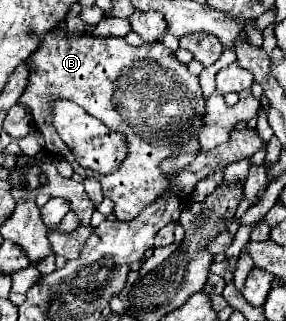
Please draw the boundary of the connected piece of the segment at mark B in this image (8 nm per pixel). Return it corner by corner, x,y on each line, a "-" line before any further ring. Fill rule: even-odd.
64,23
54,27
40,39
40,47
30,55
28,65
28,83
24,93
20,95
20,105
28,107
36,129
42,133
46,141
46,151
64,157
72,169
84,177
94,177
94,171
88,171
76,163
68,147
62,143
58,133
52,129
50,115
46,103
52,97
64,97
84,107
90,115
98,117
112,131
120,131
128,139
128,157
112,175
98,175
98,183
102,185
104,197
114,201
112,215
118,221
134,219
146,205
150,205
162,191
174,189
182,201
188,201
194,185
214,173
216,169
240,161
244,157
252,157
262,141
256,131
232,131
230,139
220,147
198,153
196,161
180,171
178,179
170,183
162,171
158,169
160,161
168,155
180,151
196,151
196,135
204,115
204,99
198,85
198,77
186,71
186,65
178,63
172,57
172,51
162,43
146,43
140,47
132,47
124,37
94,37
88,31
68,33

